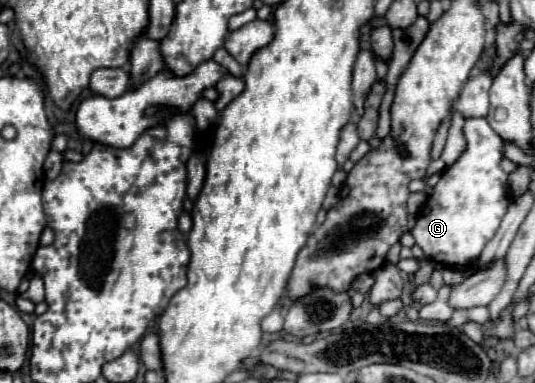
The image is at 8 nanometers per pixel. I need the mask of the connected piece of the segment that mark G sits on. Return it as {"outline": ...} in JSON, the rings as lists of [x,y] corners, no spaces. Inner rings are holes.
{"outline":[[[465,119],[463,137],[467,141],[465,151],[443,171],[411,229],[425,257],[431,261],[441,259],[443,265],[465,265],[479,257],[507,211],[507,173],[499,167],[503,139],[489,127],[487,119]]]}

